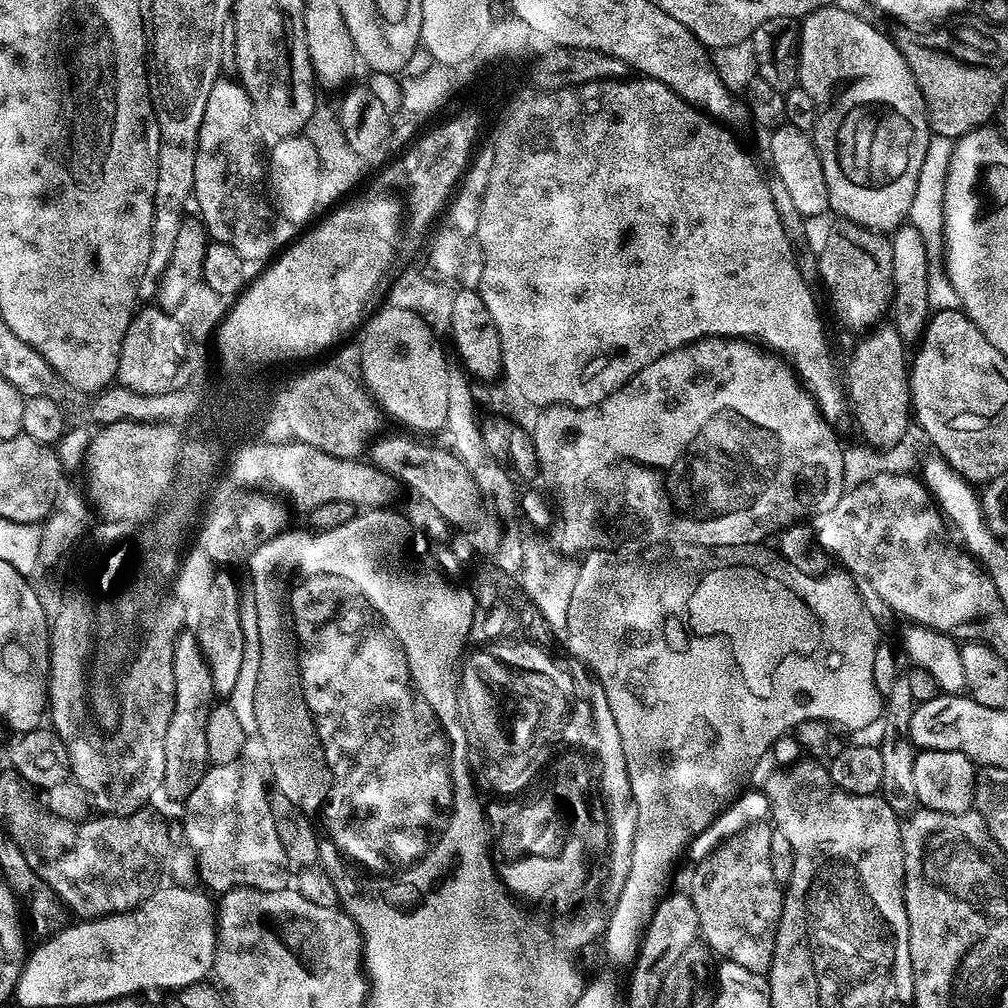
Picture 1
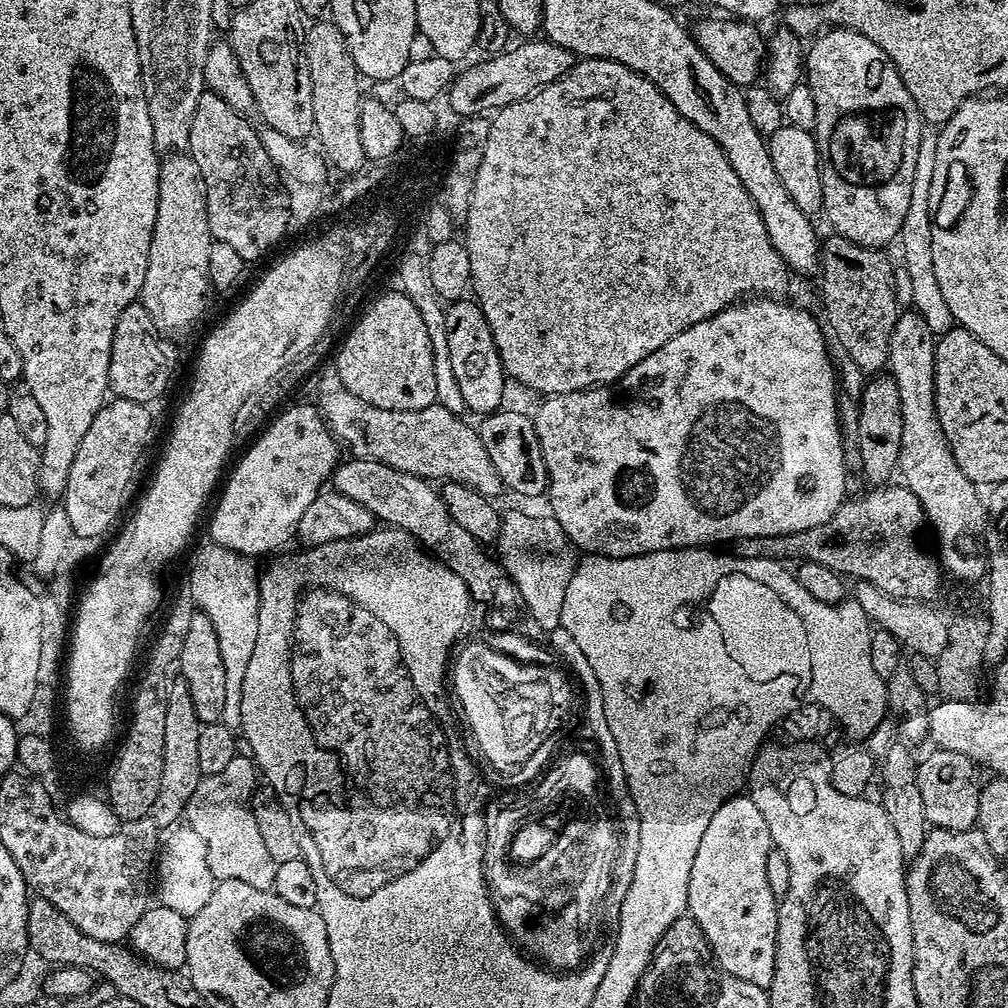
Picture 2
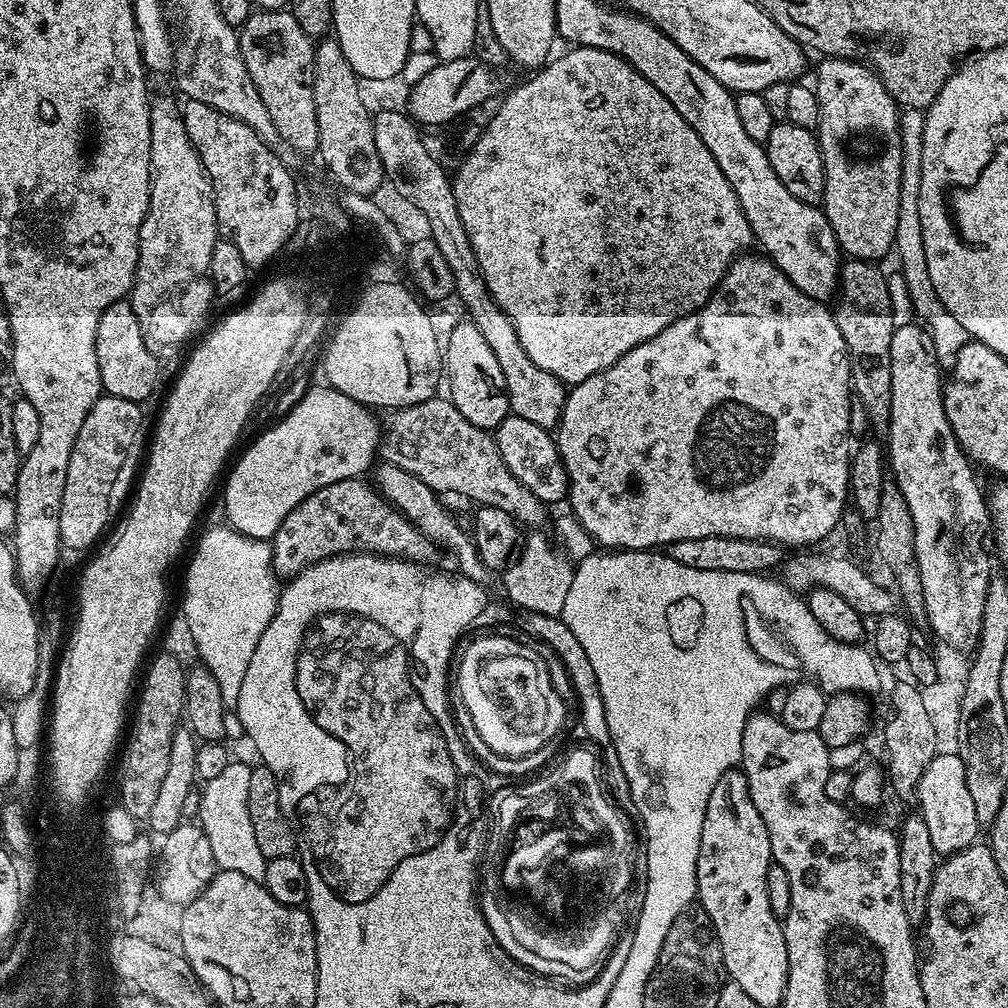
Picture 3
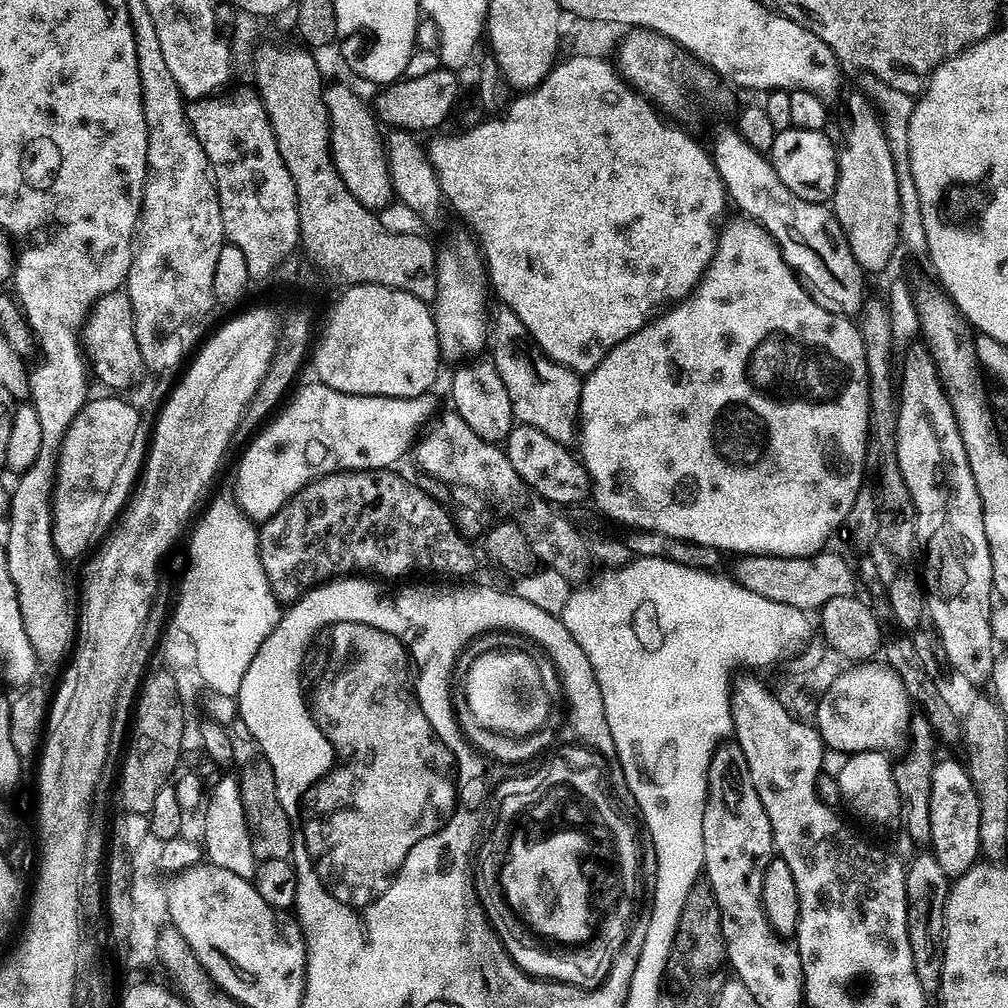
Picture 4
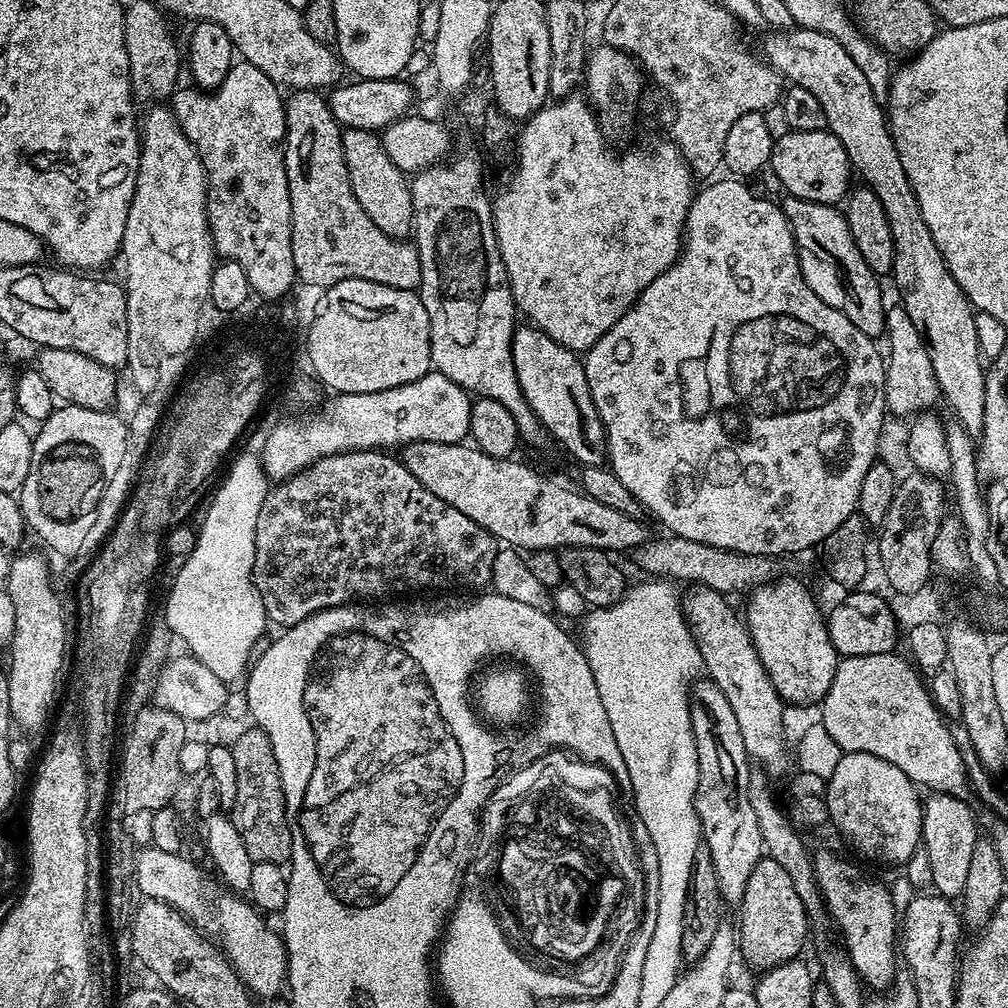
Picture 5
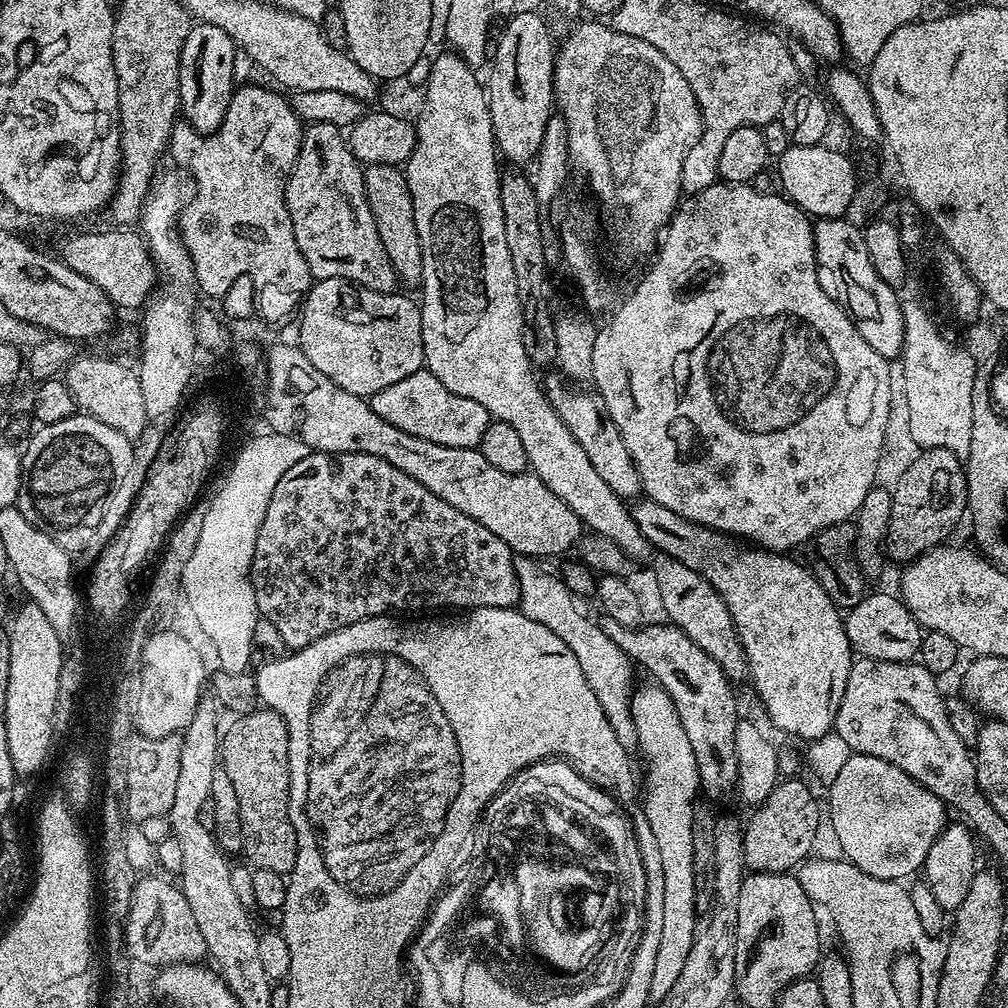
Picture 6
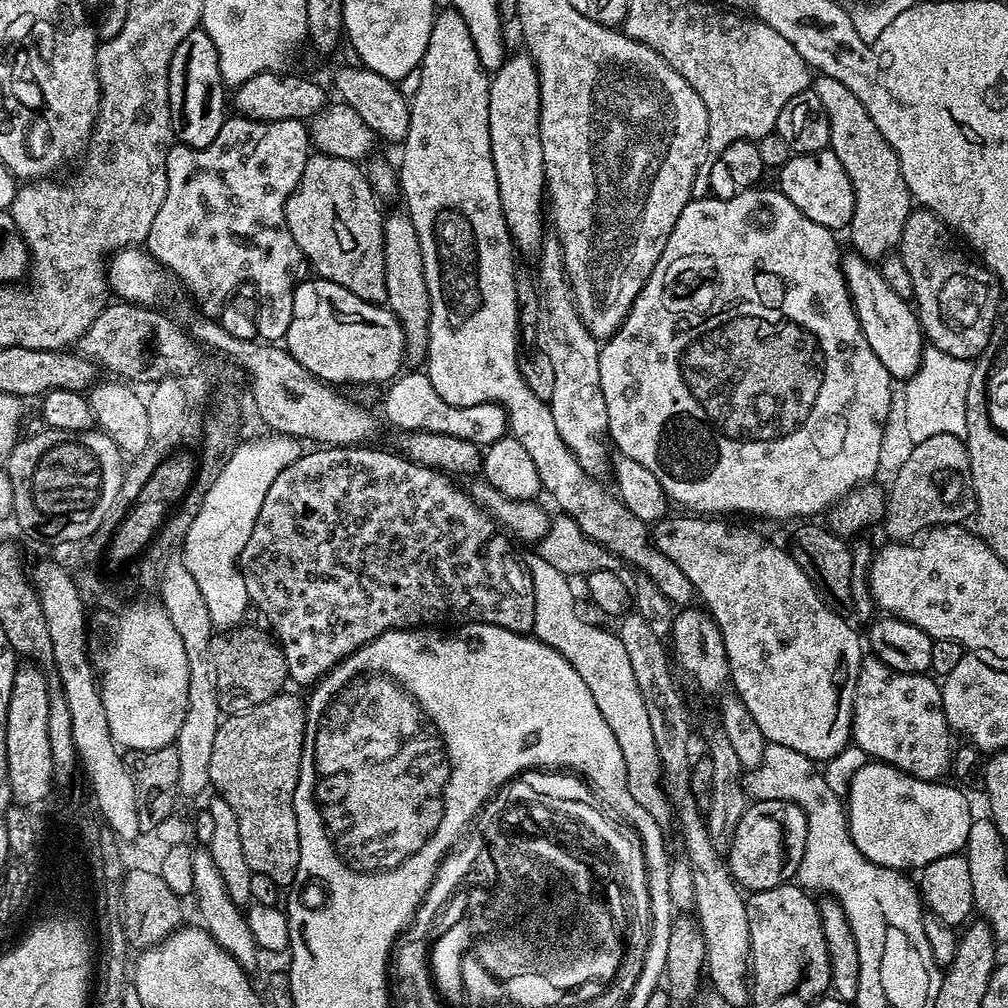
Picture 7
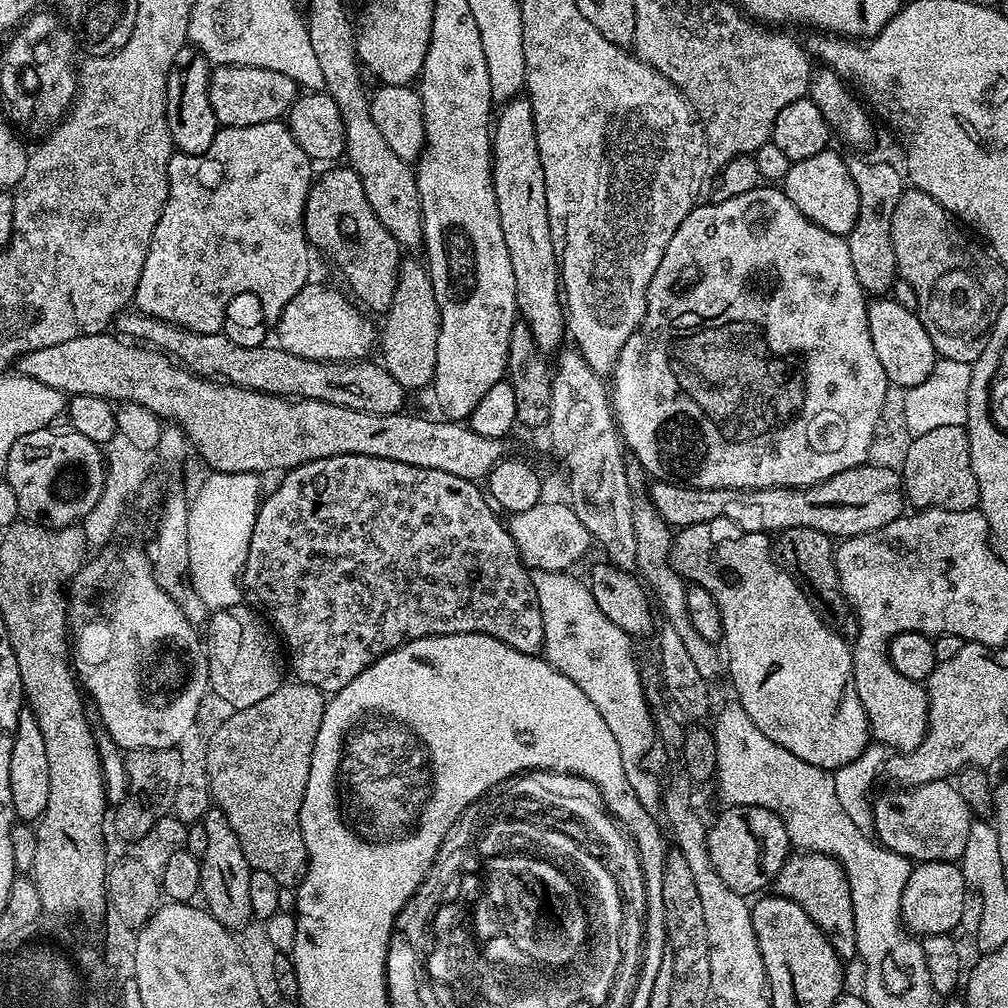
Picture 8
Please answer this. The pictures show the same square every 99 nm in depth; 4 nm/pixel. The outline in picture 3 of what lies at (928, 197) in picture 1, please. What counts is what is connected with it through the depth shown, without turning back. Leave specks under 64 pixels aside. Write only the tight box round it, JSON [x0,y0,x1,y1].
[894,108,966,354]

